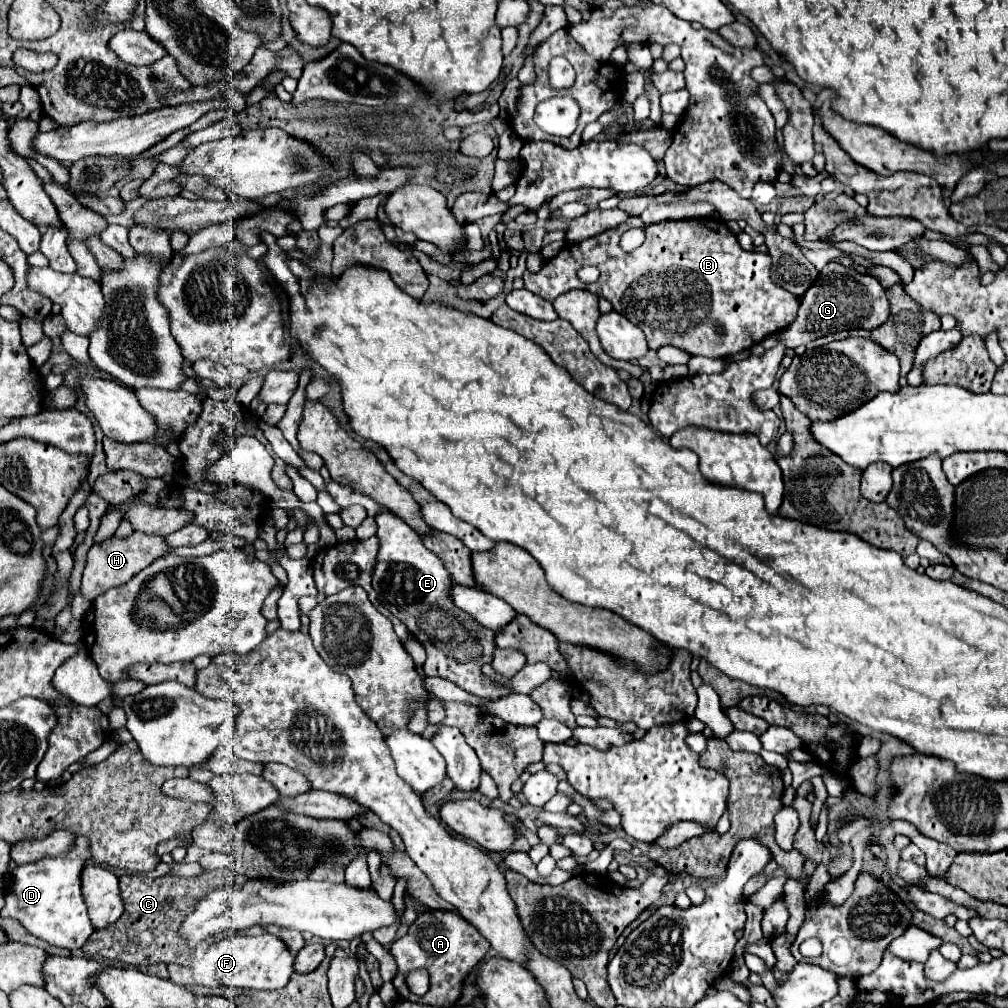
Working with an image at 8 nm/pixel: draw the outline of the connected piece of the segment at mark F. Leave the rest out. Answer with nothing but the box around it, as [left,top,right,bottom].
[192,933,296,989]

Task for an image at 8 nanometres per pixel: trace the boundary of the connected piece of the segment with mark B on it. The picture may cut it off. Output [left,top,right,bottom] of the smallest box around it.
[522,217,800,359]

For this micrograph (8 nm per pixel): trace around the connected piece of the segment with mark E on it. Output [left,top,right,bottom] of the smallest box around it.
[372,513,508,701]

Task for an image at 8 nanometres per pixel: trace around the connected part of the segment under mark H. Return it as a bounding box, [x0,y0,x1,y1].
[80,531,170,601]

